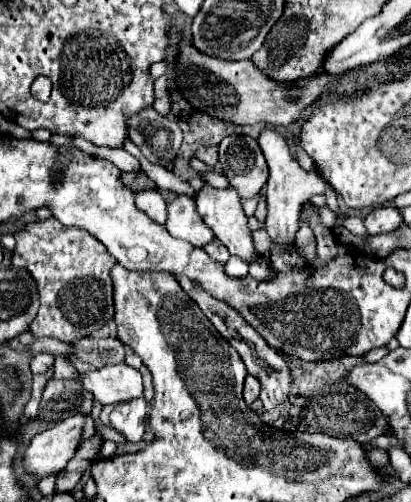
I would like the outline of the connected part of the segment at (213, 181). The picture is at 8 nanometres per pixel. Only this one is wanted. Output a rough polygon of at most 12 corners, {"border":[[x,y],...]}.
{"border":[[215,171],[203,173],[205,183],[219,189],[229,186],[226,177]]}

